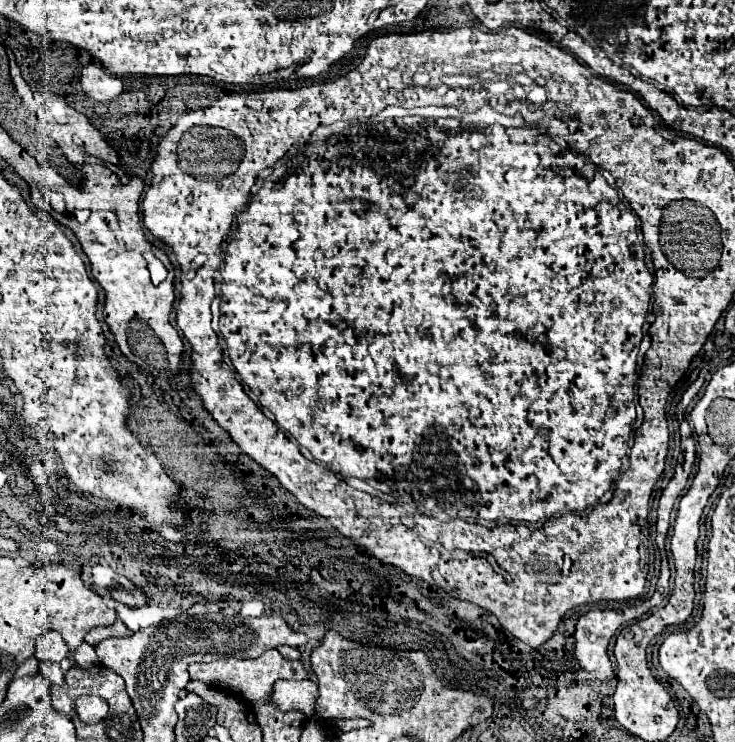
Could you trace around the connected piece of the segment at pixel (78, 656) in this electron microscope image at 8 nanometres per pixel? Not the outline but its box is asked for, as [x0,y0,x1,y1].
[74,643,98,669]

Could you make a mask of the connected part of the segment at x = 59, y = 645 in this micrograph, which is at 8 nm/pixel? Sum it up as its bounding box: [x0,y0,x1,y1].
[34,630,68,663]

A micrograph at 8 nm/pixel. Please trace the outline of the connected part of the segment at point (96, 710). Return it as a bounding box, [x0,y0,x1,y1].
[74,695,108,725]

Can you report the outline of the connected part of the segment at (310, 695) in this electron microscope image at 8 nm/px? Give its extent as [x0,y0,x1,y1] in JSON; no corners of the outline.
[270,679,318,717]

